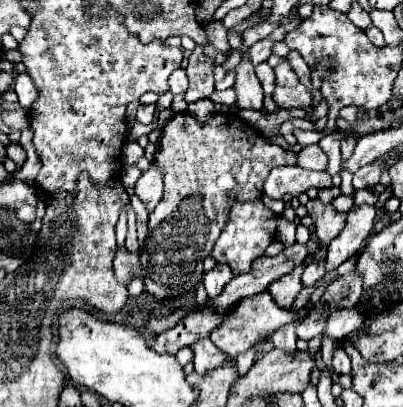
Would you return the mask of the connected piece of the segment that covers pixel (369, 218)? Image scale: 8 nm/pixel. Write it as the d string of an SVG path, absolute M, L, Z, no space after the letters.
M354 205L348 211L346 227L328 245L326 271L334 271L338 265L342 265L348 257L352 257L360 249L360 245L372 233L374 217L376 217L376 207L372 207L372 205Z

